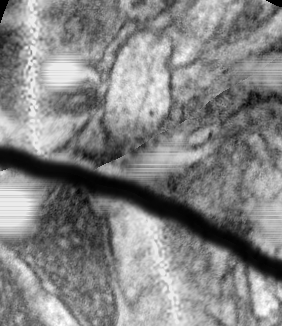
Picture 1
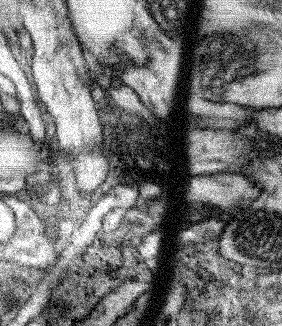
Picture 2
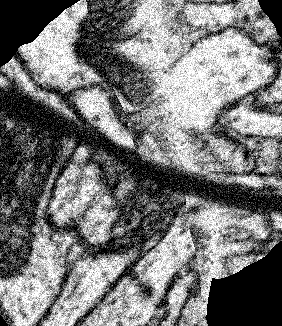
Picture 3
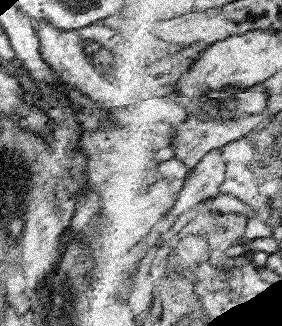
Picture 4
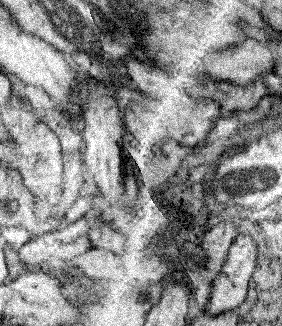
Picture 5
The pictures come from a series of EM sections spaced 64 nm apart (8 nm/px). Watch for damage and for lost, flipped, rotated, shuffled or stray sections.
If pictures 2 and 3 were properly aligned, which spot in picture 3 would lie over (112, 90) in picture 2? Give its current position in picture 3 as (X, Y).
(118, 254)

